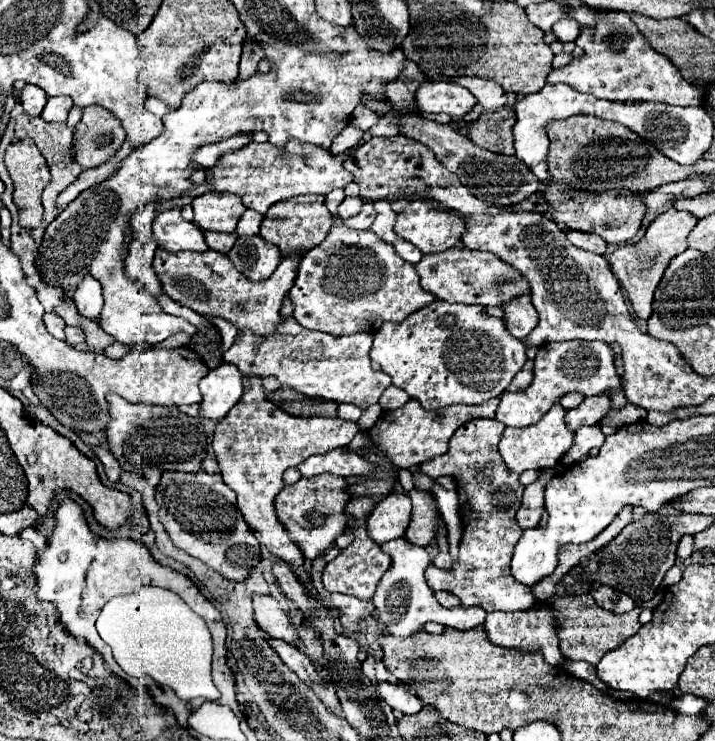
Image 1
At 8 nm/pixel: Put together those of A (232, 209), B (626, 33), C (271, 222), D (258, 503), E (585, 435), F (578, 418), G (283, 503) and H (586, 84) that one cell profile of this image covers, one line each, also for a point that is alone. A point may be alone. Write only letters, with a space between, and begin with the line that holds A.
A
B H
C
D
E
F
G

